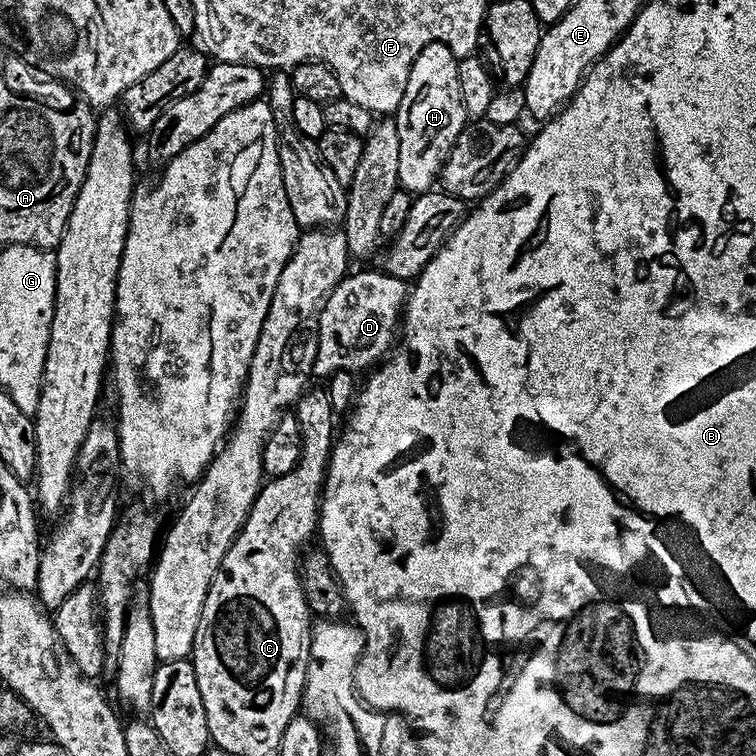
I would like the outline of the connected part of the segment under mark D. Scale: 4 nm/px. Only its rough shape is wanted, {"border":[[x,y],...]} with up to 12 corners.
{"border":[[349,271],[318,313],[316,360],[367,373],[397,343],[410,288]]}

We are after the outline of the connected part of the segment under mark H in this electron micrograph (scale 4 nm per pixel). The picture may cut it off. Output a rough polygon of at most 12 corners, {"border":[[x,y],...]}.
{"border":[[458,57],[414,58],[398,126],[400,188],[437,183],[466,125]]}

